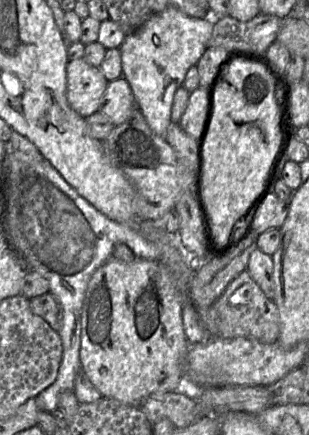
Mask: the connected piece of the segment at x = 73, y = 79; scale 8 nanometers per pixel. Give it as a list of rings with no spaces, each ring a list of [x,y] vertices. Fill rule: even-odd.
[[[83,58],[70,60],[66,67],[66,78],[69,106],[83,118],[99,111],[109,82],[100,68],[87,63]]]

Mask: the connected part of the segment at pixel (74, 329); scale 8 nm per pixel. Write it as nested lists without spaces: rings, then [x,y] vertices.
[[[8,146],[3,161],[3,197],[3,228],[7,241],[26,259],[32,271],[38,272],[48,281],[49,292],[57,298],[61,307],[62,318],[58,330],[63,347],[61,364],[55,381],[35,397],[39,410],[54,412],[58,408],[59,394],[73,390],[75,375],[79,370],[81,309],[91,275],[112,257],[115,243],[126,244],[135,257],[148,260],[160,261],[161,250],[136,228],[114,221],[97,210],[65,181],[47,159],[35,159]]]

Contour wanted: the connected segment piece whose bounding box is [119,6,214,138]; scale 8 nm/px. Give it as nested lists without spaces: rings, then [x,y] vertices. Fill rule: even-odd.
[[[173,6],[154,14],[137,30],[125,36],[119,47],[122,76],[129,83],[136,105],[148,126],[165,138],[171,123],[171,108],[176,90],[188,69],[195,65],[211,36],[214,18],[188,16]]]

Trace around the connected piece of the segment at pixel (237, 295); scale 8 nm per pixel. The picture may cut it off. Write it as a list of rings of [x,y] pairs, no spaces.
[[[247,269],[243,270],[240,274],[231,280],[221,296],[213,303],[213,309],[216,310],[216,313],[219,316],[219,333],[218,336],[210,337],[249,337],[265,344],[278,342],[280,331],[278,308],[272,299],[266,297],[264,292],[252,279]]]

